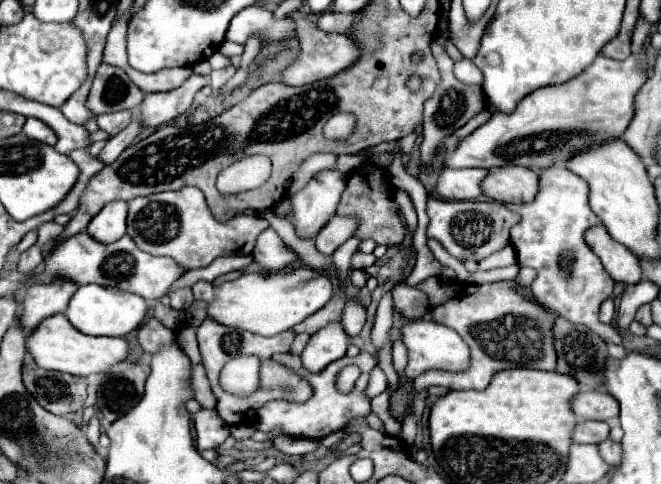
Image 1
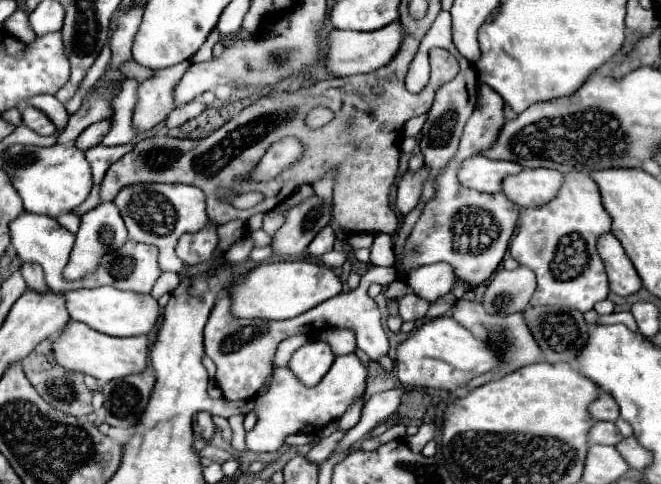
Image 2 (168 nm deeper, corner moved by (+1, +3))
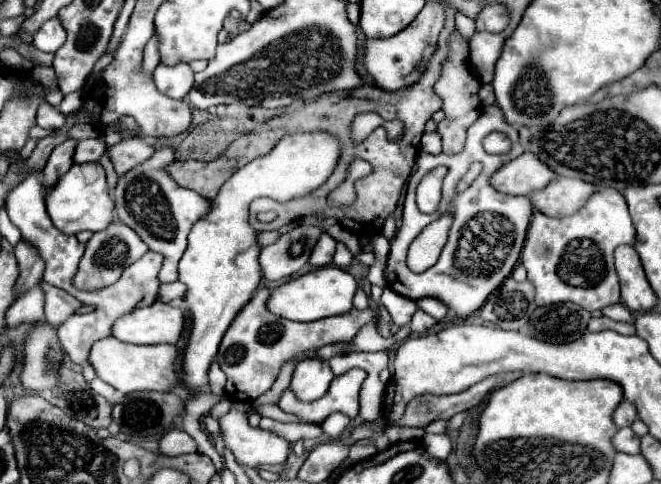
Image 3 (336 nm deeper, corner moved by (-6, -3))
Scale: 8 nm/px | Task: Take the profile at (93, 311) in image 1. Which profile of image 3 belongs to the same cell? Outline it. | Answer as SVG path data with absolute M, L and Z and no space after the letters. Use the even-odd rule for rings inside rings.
M153 302L151 306L137 308L131 314L119 318L113 326L113 336L129 344L177 344L185 326L185 310L171 308L163 302Z

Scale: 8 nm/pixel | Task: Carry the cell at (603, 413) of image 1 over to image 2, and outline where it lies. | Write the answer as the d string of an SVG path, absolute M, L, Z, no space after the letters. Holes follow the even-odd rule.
M600 392L596 402L592 402L592 406L588 410L592 414L592 420L610 420L610 422L614 422L620 416L616 400L610 394L604 394L604 392Z

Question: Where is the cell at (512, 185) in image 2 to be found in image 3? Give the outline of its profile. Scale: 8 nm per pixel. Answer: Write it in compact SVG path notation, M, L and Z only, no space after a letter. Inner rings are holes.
M557 178L547 188L533 192L531 200L533 206L553 218L563 218L575 214L595 192L593 184L587 184L583 180L571 180L571 178Z

